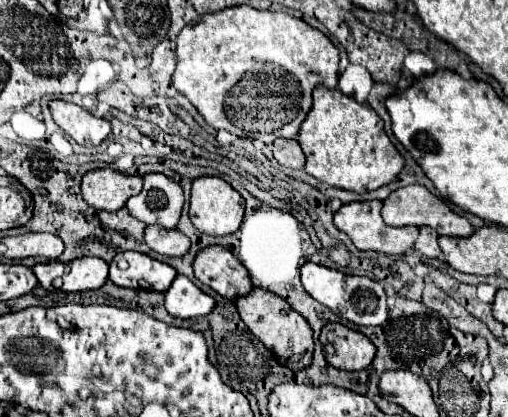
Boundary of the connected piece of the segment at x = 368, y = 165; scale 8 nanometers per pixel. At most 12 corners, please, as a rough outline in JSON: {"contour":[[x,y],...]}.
{"contour":[[316,86],[298,132],[304,170],[360,194],[404,158],[378,114]]}

